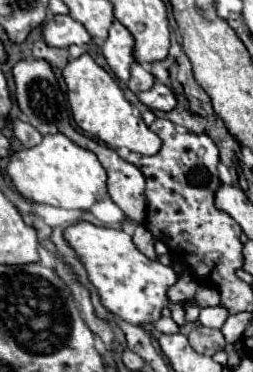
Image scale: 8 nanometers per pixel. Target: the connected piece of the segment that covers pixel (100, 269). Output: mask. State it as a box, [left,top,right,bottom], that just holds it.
[64,222,176,326]

